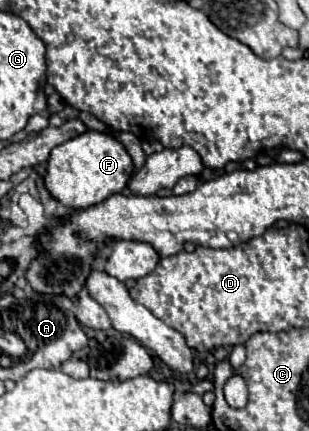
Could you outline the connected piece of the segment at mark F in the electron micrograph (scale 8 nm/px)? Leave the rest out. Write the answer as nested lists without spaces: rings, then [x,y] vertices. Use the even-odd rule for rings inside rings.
[[[88,130],[52,149],[48,157],[44,185],[58,203],[72,211],[80,211],[102,203],[110,195],[122,193],[128,185],[132,171],[132,159],[122,143],[106,133]]]

